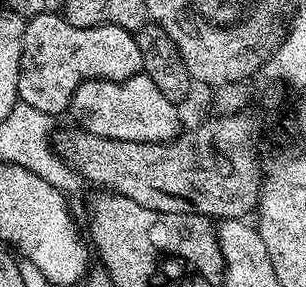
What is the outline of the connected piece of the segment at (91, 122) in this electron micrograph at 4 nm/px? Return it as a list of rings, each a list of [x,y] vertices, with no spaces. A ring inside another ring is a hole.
[[[143,73],[133,75],[123,83],[109,80],[83,83],[73,96],[72,110],[77,110],[77,119],[84,130],[99,137],[119,141],[165,144],[176,140],[181,131],[181,119],[177,116],[178,104],[167,101],[155,86],[155,81]]]

